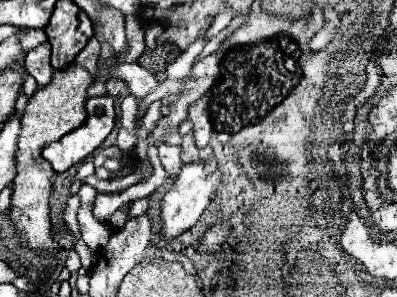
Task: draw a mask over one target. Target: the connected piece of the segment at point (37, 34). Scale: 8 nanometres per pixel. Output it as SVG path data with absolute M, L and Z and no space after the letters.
M19 29L17 31L19 35L19 43L23 45L25 51L31 51L31 49L37 47L35 43L47 43L47 35L43 29Z

